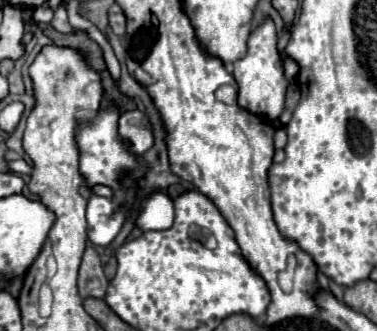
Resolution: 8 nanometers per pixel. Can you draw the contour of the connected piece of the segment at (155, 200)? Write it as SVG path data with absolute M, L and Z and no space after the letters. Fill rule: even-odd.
M155 193L147 199L141 201L143 209L141 215L137 217L137 227L143 231L165 231L173 225L173 201L163 195Z

